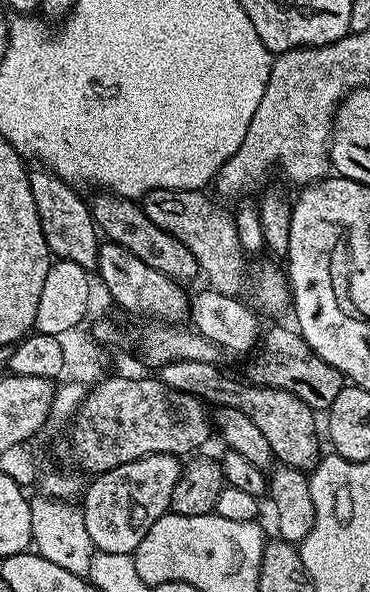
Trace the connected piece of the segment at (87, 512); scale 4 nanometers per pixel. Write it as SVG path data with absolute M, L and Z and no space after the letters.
M153 454L98 473L81 496L85 527L95 549L109 554L133 554L141 546L141 538L149 534L149 526L170 509L180 471L180 457Z

